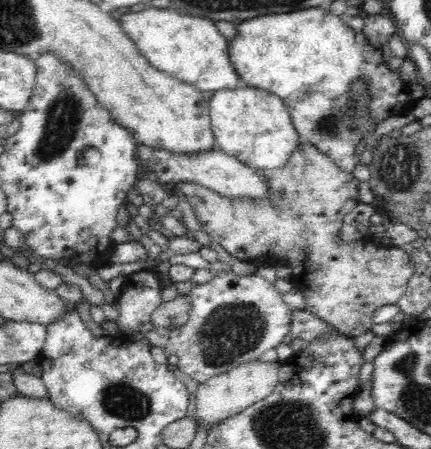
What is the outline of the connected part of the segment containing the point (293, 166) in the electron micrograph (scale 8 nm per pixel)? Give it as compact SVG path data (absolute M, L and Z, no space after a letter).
M302 144L299 150L296 150L294 154L292 154L287 166L284 166L282 169L273 169L272 171L263 172L262 175L264 175L264 179L268 181L268 187L270 187L270 196L266 196L266 198L226 198L225 196L194 182L179 182L176 183L175 188L176 190L180 190L180 192L184 192L187 196L187 201L191 204L191 208L201 225L201 231L207 233L212 237L212 240L218 242L218 244L221 244L232 257L246 262L255 262L257 267L260 265L270 265L274 267L284 266L292 268L290 280L292 280L294 286L298 285L300 290L302 290L306 311L329 322L339 332L346 336L355 337L358 336L358 334L362 334L362 332L369 330L370 325L373 323L373 312L381 306L397 304L397 300L404 292L406 292L407 284L412 274L414 274L414 261L410 259L410 255L408 255L405 250L394 246L378 247L374 242L363 242L361 241L362 239L348 242L341 242L338 240L340 239L340 229L342 227L344 215L348 214L348 212L361 202L359 199L359 180L354 177L352 173L341 170L326 154L323 154L317 147L314 147L311 144Z

